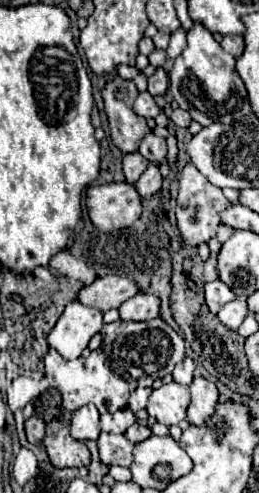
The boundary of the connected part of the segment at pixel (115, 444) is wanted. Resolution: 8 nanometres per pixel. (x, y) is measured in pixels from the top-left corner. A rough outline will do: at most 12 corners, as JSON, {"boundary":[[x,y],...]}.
{"boundary":[[101,433],[99,457],[105,465],[129,467],[133,443],[125,435]]}

